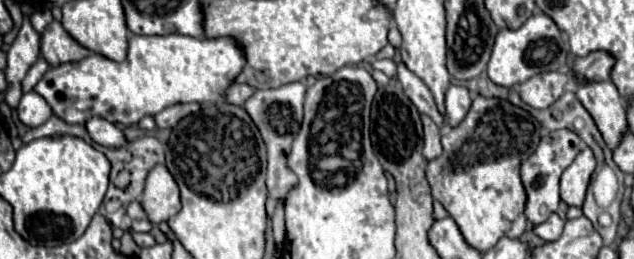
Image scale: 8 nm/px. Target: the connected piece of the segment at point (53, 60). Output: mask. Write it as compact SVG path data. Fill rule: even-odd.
M51 22L41 34L41 56L47 58L49 66L61 66L63 62L79 62L91 52L79 46L61 26L61 22Z

